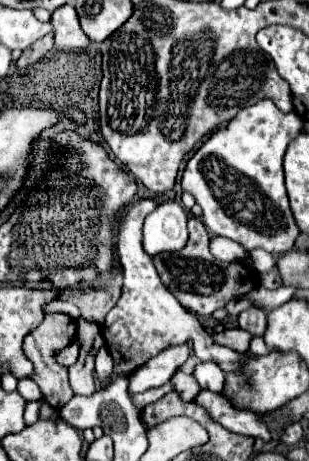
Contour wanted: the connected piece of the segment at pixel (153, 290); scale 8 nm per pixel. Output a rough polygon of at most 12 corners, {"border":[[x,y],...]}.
{"border":[[153,198],[118,222],[124,272],[104,320],[114,374],[193,342],[202,361],[238,370],[240,354],[211,335],[162,286],[142,248]]}

